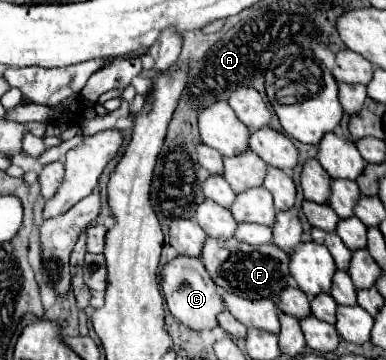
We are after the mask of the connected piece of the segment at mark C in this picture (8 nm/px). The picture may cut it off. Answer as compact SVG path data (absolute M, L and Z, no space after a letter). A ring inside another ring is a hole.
M174 257L172 261L168 261L160 271L160 287L170 313L190 329L202 331L218 325L216 317L224 309L222 297L218 295L216 283L210 279L198 257Z

